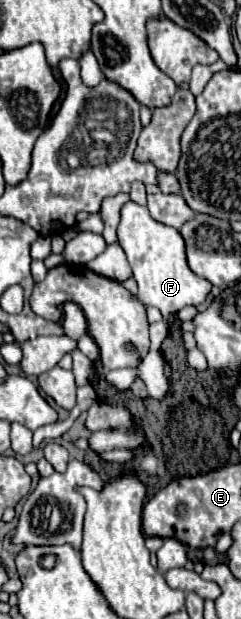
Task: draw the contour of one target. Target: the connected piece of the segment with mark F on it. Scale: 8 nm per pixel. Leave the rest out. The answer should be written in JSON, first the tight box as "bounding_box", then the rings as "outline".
{"bounding_box":[118,202,212,320],"outline":[[[126,202],[120,210],[122,220],[118,226],[118,244],[128,256],[128,262],[134,272],[134,280],[138,282],[138,298],[142,304],[156,306],[164,320],[168,320],[170,314],[184,306],[198,306],[206,300],[212,284],[200,276],[196,276],[188,264],[184,254],[182,236],[176,228],[170,228],[162,222],[156,222],[146,206],[140,206],[136,202]]]}

